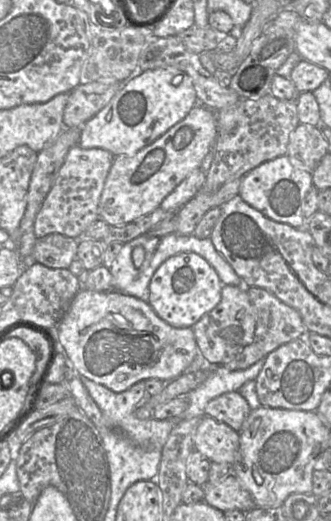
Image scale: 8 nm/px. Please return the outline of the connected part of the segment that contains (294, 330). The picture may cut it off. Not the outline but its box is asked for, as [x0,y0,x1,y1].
[221,287,308,371]

